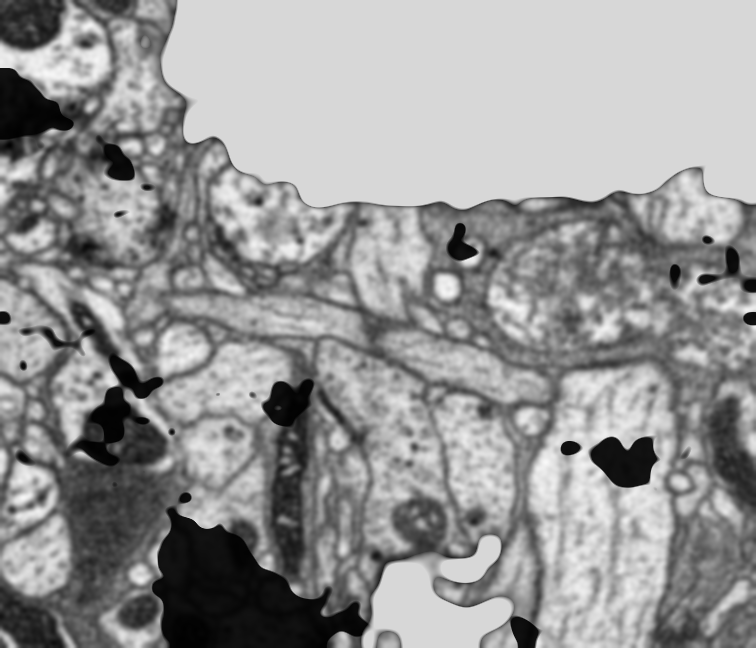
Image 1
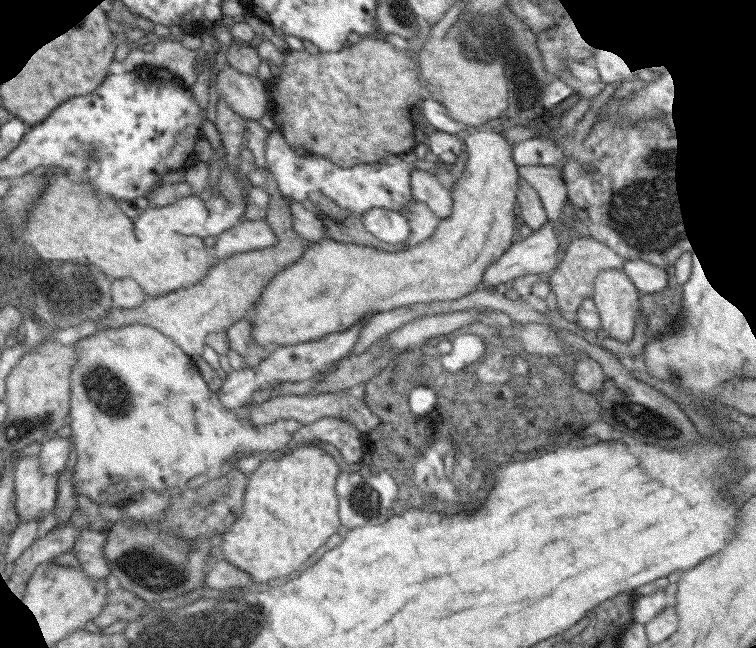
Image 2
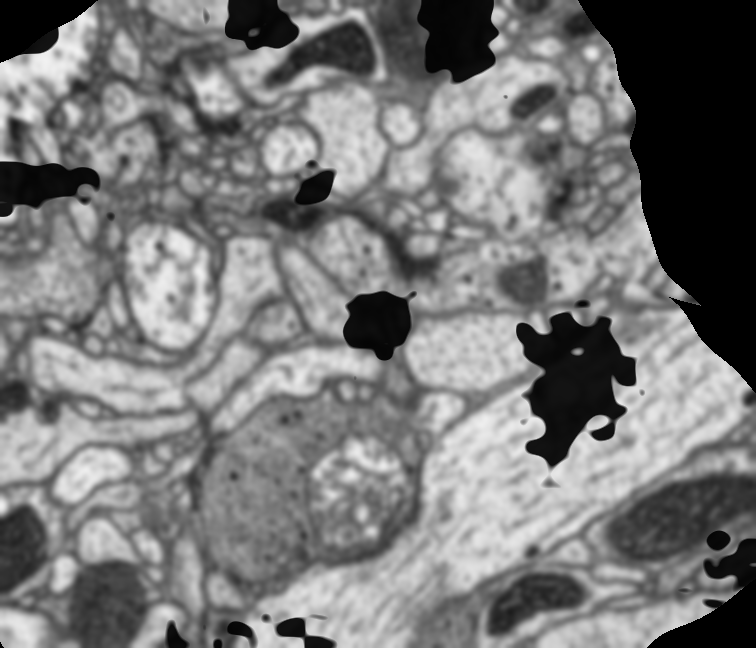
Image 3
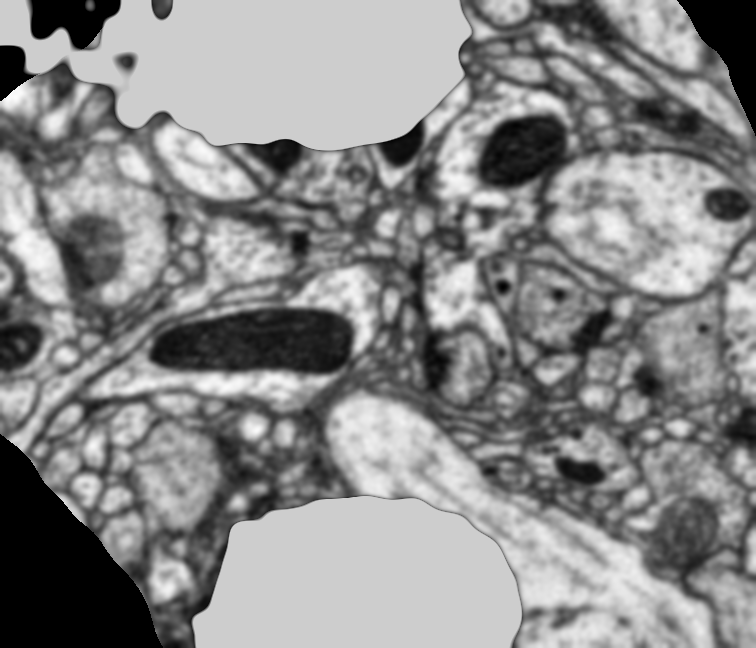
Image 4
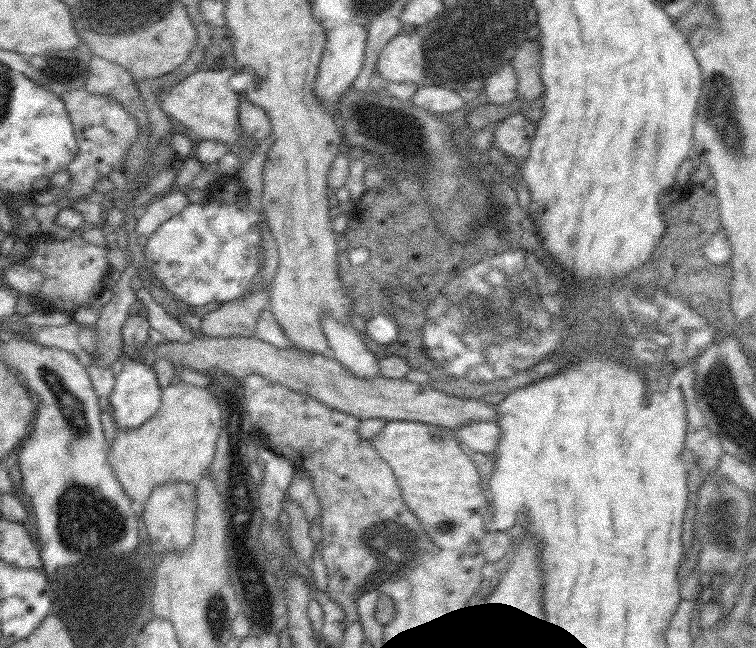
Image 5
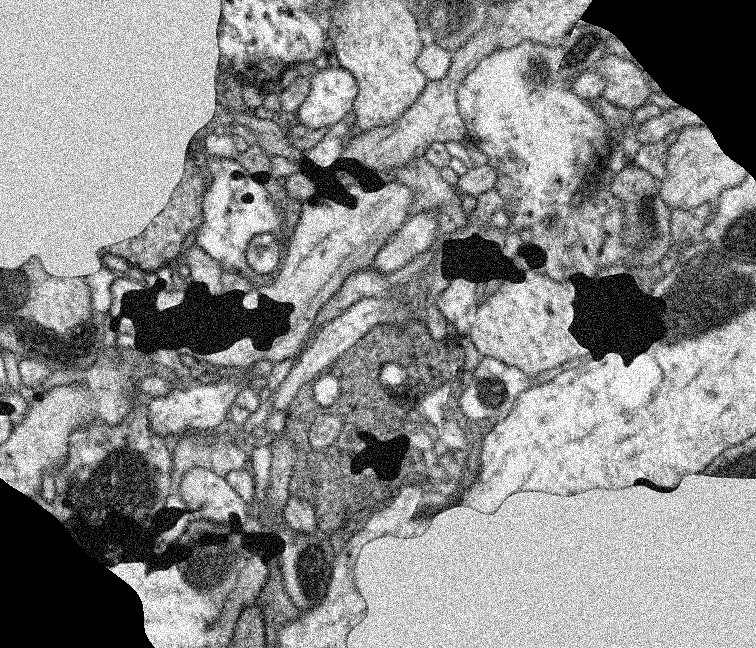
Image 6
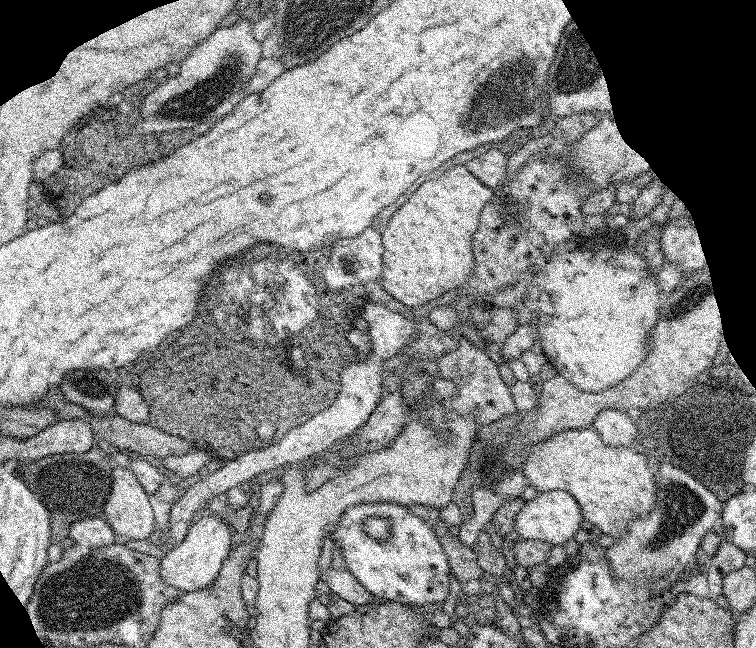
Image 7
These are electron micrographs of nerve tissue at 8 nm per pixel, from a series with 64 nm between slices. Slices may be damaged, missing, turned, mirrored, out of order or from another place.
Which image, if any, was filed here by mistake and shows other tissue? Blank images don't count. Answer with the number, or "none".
4

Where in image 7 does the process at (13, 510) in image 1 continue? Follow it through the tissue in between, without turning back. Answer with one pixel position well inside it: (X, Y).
(751, 518)

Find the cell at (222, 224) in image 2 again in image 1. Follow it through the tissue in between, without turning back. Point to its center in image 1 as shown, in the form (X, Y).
(182, 349)

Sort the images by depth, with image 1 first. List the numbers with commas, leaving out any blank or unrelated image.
1, 5, 3, 7, 6, 2

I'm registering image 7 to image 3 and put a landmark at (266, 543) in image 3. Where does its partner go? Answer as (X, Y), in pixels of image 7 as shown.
(187, 376)

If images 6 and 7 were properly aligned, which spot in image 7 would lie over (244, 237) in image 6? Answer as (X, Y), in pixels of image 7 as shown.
(385, 551)

